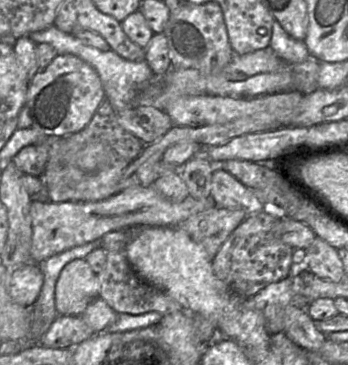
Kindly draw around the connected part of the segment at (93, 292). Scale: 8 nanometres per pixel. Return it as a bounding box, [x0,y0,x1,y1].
[55,259,100,315]

